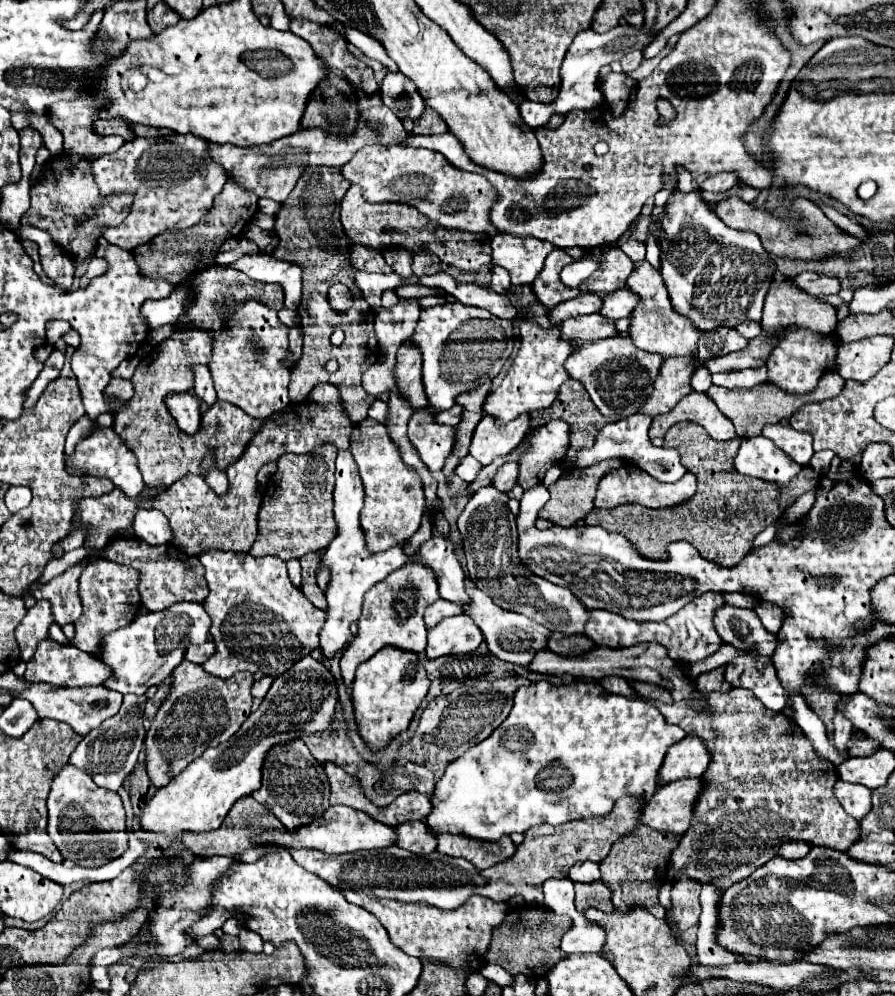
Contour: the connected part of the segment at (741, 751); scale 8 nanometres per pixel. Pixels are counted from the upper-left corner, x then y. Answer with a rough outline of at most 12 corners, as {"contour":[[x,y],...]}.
{"contour":[[748,689],[656,703],[712,751],[668,881],[848,849],[836,767]]}

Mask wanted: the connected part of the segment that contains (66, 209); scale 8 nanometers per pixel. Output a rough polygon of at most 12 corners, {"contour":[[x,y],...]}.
{"contour":[[94,159],[42,165],[24,225],[88,261],[132,193],[102,195]]}

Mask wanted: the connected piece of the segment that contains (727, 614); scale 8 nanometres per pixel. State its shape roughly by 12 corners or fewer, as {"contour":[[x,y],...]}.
{"contour":[[724,605],[714,615],[720,637],[742,651],[772,657],[778,637],[752,609]]}

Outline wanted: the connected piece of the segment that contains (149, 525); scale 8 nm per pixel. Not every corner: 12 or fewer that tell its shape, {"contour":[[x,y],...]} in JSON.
{"contour":[[140,509],[134,533],[150,545],[172,541],[164,513]]}

